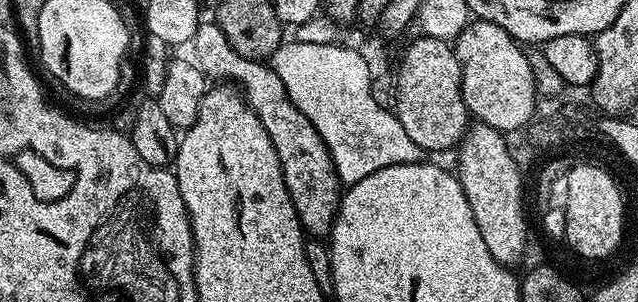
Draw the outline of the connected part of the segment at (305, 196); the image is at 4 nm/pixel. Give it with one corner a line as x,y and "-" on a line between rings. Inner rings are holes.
215,22
200,23
189,48
190,51
195,51
194,63
199,65
199,69
208,81
237,82
243,99
261,119
261,124
265,126
277,150
278,158
282,162
286,189
289,190
294,209
298,212
299,223
310,235
326,235
335,220
335,212
341,199
339,176
336,174
335,163
328,154
324,140
317,134
316,128
305,114
293,105
285,90
285,82
281,82
274,68
264,61
250,60
237,54

